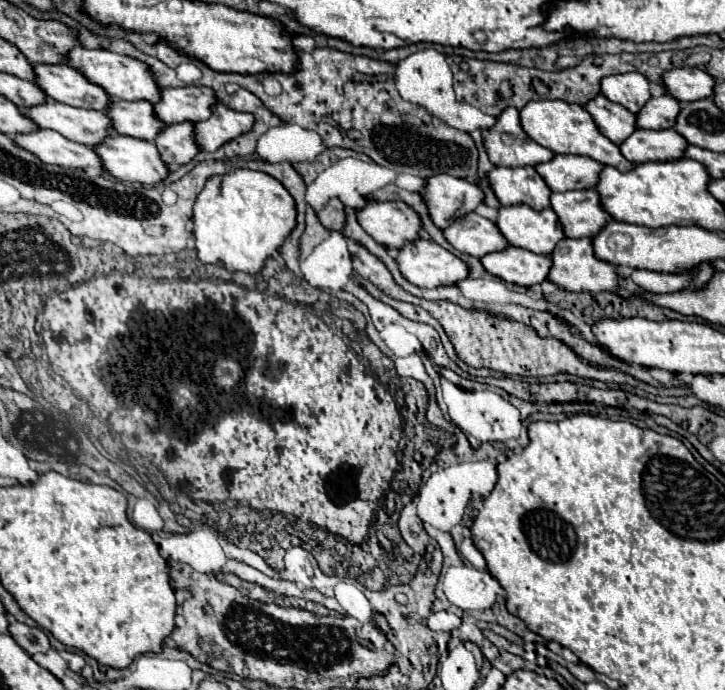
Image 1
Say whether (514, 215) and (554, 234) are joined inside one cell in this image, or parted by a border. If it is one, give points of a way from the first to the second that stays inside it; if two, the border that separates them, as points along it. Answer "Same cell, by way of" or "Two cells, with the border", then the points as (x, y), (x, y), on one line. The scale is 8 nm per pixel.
Same cell, by way of (539, 225)

